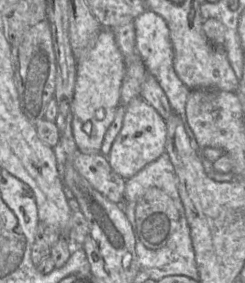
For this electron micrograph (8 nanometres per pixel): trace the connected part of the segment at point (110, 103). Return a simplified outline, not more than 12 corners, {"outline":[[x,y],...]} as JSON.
{"outline":[[112,29],[76,60],[78,150],[100,153],[120,104],[123,55]]}

